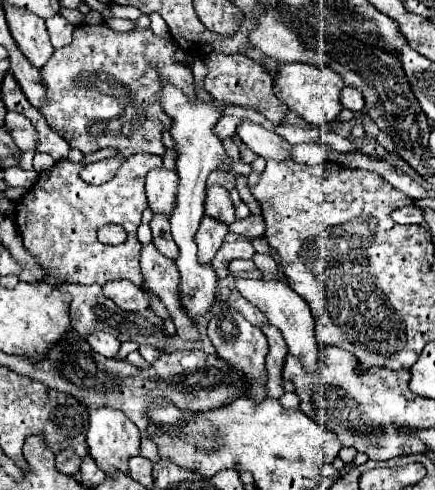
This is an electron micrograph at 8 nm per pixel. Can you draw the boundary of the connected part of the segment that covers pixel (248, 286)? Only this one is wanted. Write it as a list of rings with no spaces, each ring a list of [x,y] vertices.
[[[235,279],[235,287],[247,301],[257,305],[265,313],[271,325],[275,325],[283,333],[289,345],[289,353],[295,353],[295,357],[299,357],[307,369],[315,367],[315,363],[319,361],[319,345],[315,341],[315,321],[307,303],[287,283],[281,283],[281,281]]]

